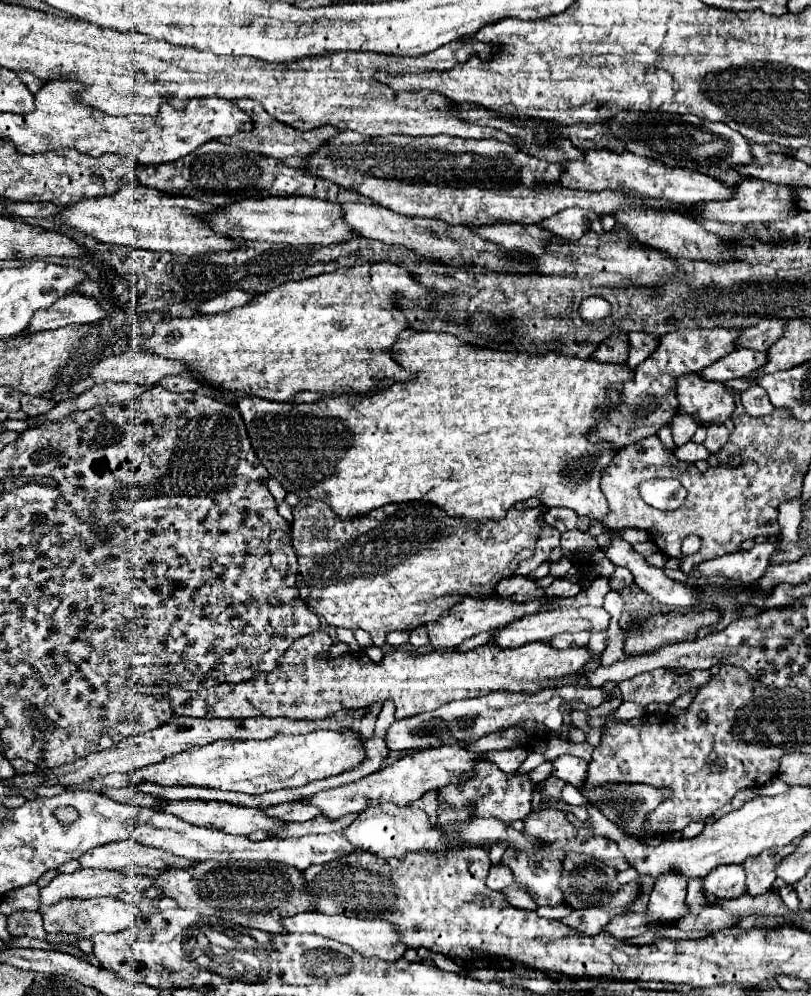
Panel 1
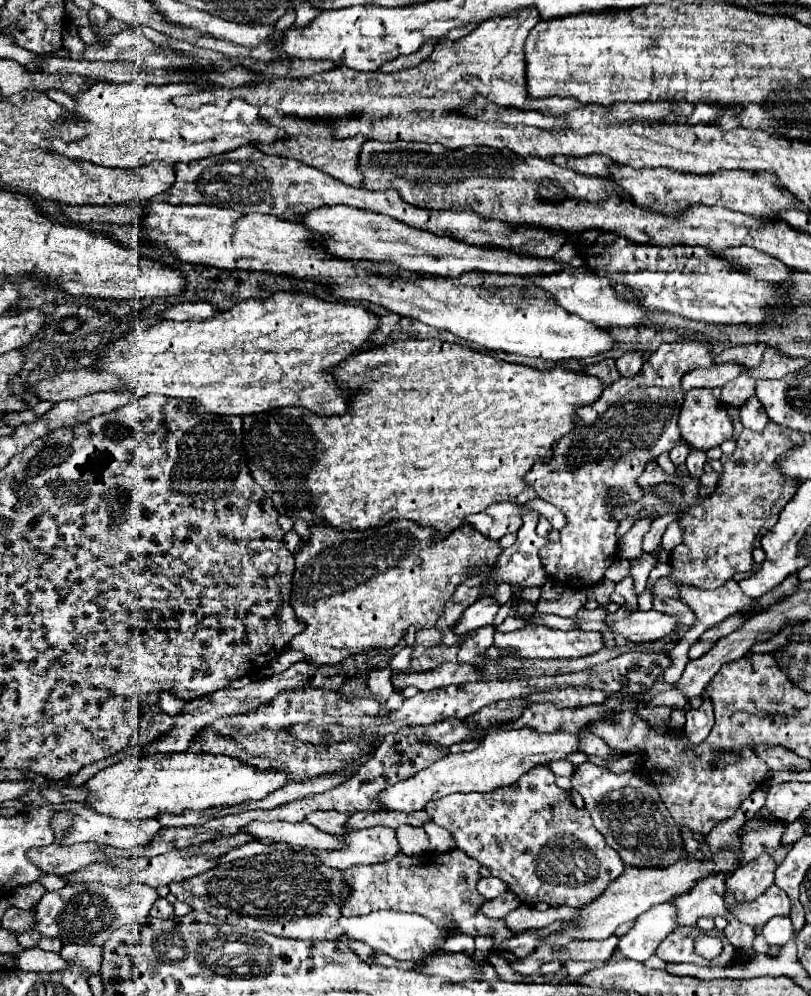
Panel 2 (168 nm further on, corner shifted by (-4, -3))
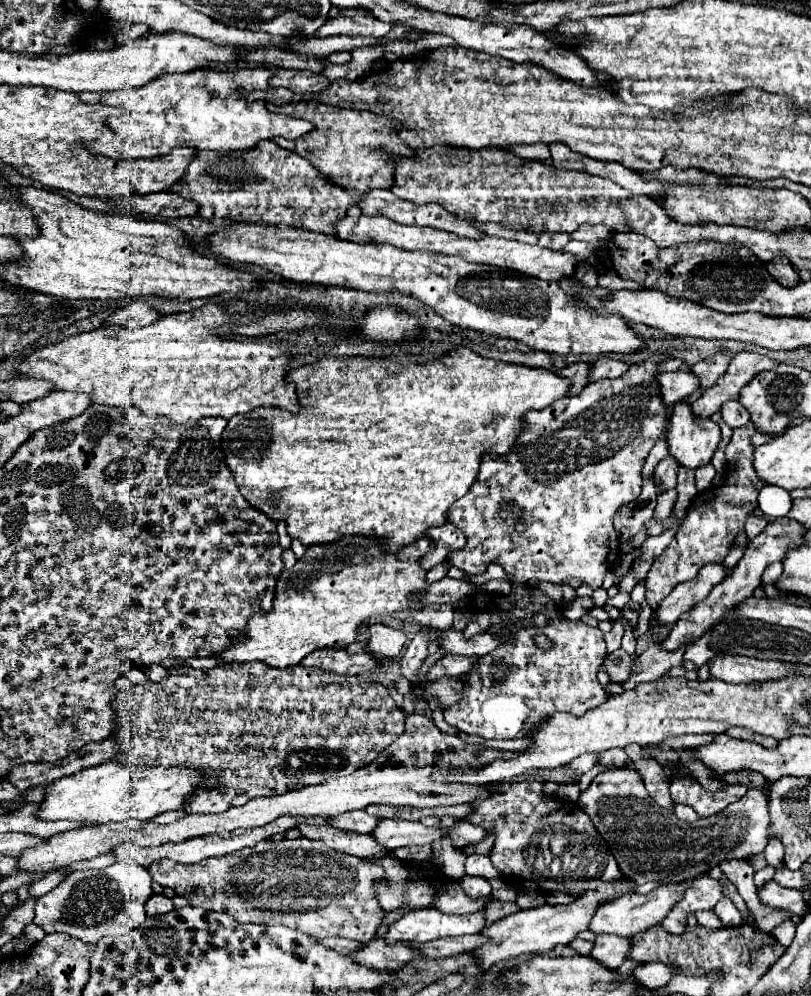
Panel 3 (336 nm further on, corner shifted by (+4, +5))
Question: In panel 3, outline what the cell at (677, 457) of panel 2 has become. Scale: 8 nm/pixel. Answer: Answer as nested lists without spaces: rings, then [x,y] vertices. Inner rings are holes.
[[[670,454],[658,462],[654,476],[660,480],[662,490],[676,488],[676,472],[678,472],[678,462],[674,462],[674,458],[670,458]]]

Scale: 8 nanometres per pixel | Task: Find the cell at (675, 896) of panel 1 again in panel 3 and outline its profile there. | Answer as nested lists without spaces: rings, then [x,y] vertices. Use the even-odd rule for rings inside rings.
[[[600,934],[594,940],[594,950],[590,952],[592,958],[600,960],[608,968],[618,968],[626,960],[626,954],[630,952],[632,938],[618,938],[616,934]]]

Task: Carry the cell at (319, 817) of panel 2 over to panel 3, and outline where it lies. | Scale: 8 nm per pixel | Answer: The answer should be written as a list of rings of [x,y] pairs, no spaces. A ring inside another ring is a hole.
[[[356,810],[356,812],[346,812],[346,814],[338,814],[334,818],[330,818],[330,826],[340,826],[342,830],[354,830],[354,832],[372,832],[372,828],[376,826],[378,818],[368,816],[364,810]]]

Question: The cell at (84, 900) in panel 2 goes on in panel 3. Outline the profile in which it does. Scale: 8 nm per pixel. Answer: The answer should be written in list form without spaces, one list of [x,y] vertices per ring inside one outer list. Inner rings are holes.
[[[118,860],[104,870],[82,870],[66,876],[54,890],[36,900],[34,924],[44,932],[70,934],[96,944],[104,936],[120,936],[144,924],[144,902],[152,896],[150,872],[136,862]]]

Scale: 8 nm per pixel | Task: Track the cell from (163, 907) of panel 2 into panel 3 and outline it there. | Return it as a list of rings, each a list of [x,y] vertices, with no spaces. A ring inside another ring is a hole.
[[[152,894],[146,902],[146,914],[148,916],[154,916],[154,914],[166,914],[174,910],[174,904],[172,900],[166,896],[166,894]],[[152,912],[152,914],[150,914]]]

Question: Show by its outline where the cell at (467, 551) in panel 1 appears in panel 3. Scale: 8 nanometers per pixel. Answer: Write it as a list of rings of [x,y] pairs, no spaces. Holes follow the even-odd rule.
[[[346,536],[338,542],[330,542],[330,546],[308,546],[306,554],[294,564],[294,568],[284,570],[278,578],[278,590],[274,598],[274,608],[268,616],[254,616],[246,626],[248,640],[236,642],[228,650],[224,650],[218,658],[222,662],[252,662],[260,660],[268,666],[286,668],[300,664],[304,656],[322,650],[334,648],[344,650],[358,638],[358,628],[362,622],[370,618],[384,618],[392,616],[402,610],[410,610],[414,604],[416,592],[428,586],[426,570],[420,568],[418,560],[434,548],[434,542],[428,538],[418,538],[414,544],[398,550],[386,552],[378,538],[362,538],[362,536]]]

